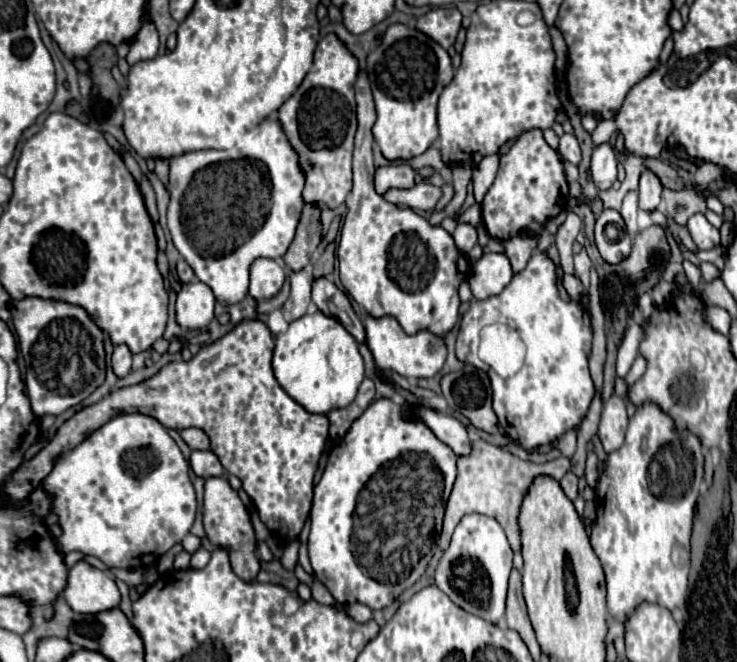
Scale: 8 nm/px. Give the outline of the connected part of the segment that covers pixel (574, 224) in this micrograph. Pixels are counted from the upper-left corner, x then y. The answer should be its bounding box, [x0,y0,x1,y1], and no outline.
[556,217,580,273]

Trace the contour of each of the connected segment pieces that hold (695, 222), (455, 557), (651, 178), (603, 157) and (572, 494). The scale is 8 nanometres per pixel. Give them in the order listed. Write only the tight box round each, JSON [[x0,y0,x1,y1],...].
[[688,215,720,249],[436,515,512,623],[640,171,662,211],[590,143,616,191],[560,471,578,501]]

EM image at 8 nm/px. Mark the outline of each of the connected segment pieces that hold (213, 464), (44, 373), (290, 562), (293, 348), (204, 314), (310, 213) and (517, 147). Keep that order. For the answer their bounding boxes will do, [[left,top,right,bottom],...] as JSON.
[[190,449,224,477],[8,297,106,417],[280,541,298,571],[272,311,364,413],[176,283,214,329],[282,203,322,271],[482,129,568,241]]

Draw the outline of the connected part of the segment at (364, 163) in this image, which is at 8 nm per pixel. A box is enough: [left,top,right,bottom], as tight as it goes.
[338,69,470,335]

